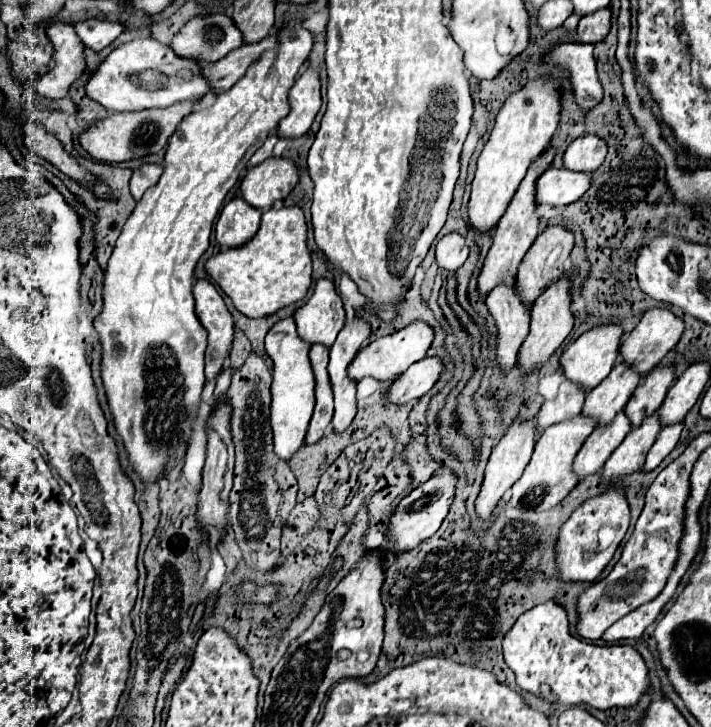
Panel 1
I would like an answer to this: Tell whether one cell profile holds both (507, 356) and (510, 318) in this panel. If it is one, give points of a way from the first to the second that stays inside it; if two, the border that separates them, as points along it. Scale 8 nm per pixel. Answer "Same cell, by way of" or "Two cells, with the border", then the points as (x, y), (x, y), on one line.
Same cell, by way of (507, 337)

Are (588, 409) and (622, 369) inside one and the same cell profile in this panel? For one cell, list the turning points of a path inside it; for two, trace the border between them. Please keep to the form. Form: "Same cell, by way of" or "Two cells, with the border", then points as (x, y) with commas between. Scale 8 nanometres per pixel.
Same cell, by way of (614, 377)

